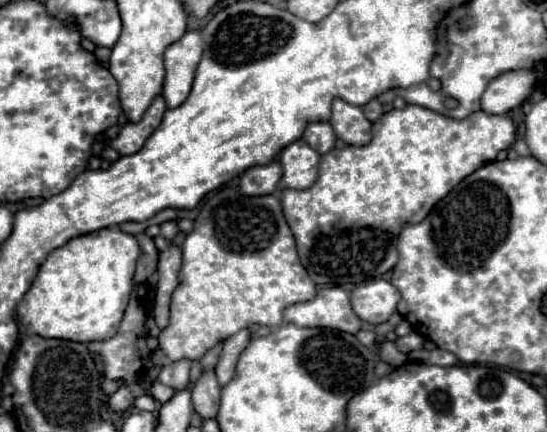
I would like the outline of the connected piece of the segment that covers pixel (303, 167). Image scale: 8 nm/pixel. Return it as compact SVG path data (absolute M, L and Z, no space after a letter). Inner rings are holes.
M303 139L291 143L281 151L281 167L283 177L279 183L279 191L283 189L309 189L317 177L319 153L313 151Z

